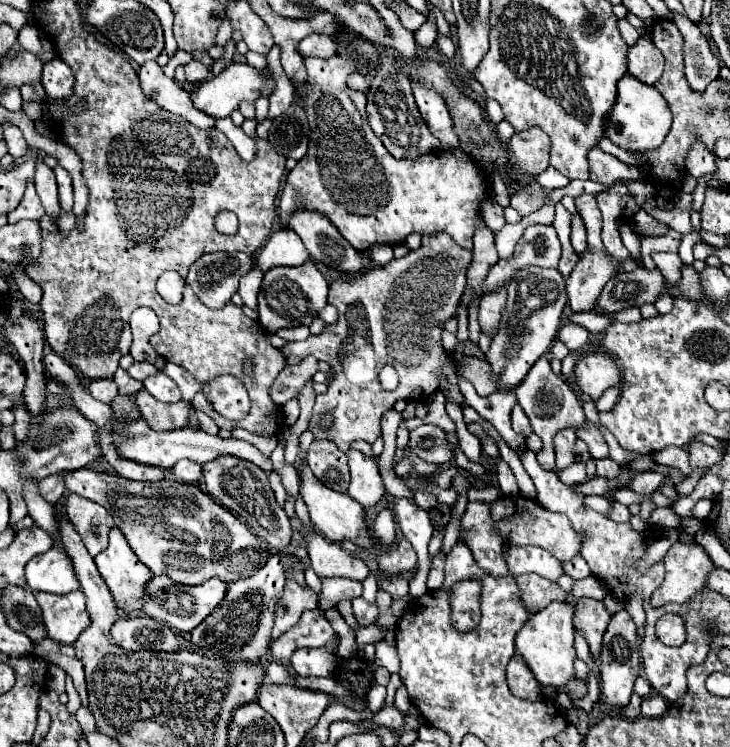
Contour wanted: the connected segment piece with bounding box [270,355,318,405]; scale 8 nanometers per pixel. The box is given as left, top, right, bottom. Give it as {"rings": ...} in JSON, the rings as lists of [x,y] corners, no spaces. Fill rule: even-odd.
{"rings":[[[312,355],[304,357],[298,365],[286,365],[280,375],[276,377],[274,385],[272,385],[272,399],[278,405],[284,405],[286,401],[298,397],[302,385],[312,379],[312,375],[318,371],[318,359],[314,359]]]}

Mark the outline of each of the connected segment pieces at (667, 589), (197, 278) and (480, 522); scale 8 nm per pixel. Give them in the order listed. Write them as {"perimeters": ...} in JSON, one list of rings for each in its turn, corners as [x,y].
{"perimeters":[[[[674,543],[664,557],[666,577],[662,587],[652,595],[652,605],[690,603],[694,595],[704,591],[706,573],[714,567],[700,545]]],[[[210,253],[200,257],[186,277],[186,283],[194,289],[196,297],[210,309],[220,309],[238,291],[238,281],[254,267],[254,257],[246,253]]],[[[482,501],[470,503],[462,517],[462,533],[466,535],[466,545],[472,551],[476,563],[494,577],[512,575],[506,559],[502,557],[502,539],[494,529],[490,529],[488,505]]]]}

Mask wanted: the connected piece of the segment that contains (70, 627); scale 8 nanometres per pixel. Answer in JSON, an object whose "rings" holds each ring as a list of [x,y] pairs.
{"rings":[[[36,593],[36,601],[42,609],[46,633],[52,641],[70,645],[90,625],[84,597],[56,597],[52,593]]]}

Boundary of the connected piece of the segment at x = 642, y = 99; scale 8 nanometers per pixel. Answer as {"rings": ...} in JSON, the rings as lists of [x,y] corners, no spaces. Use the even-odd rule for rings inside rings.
{"rings":[[[628,73],[618,81],[616,103],[604,121],[604,133],[614,145],[626,151],[646,151],[650,147],[654,149],[662,145],[664,137],[670,131],[670,123],[672,123],[672,113],[664,97],[652,85],[646,85]]]}

